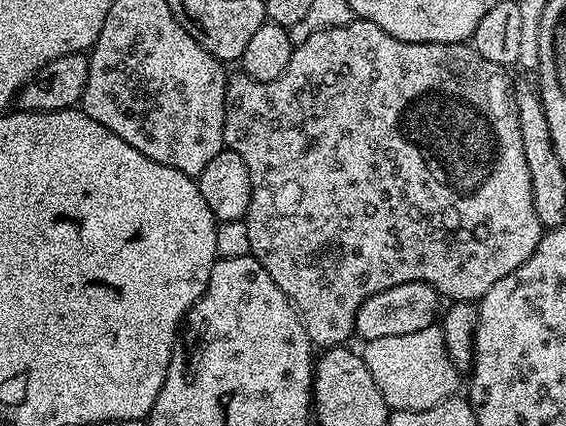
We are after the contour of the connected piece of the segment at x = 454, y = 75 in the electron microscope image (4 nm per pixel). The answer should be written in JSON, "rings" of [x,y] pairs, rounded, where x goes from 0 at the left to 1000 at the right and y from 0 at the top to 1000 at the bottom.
{"rings":[[[625,42],[624,52],[613,59],[571,68],[564,77],[549,77],[549,87],[542,87],[542,96],[523,103],[507,162],[500,162],[500,171],[493,181],[486,181],[486,190],[472,190],[470,195],[451,190],[431,171],[406,174],[403,178],[398,197],[394,322],[398,324],[398,345],[403,352],[422,359],[422,369],[429,369],[429,380],[436,385],[436,406],[443,406],[443,444],[447,446],[443,453],[443,481],[440,484],[440,498],[431,509],[436,552],[442,556],[440,596],[458,613],[458,622],[465,622],[465,631],[472,631],[472,641],[479,641],[479,660],[486,660],[486,669],[493,669],[498,688],[523,721],[525,737],[532,744],[532,761],[542,772],[542,791],[555,817],[580,819],[615,808],[618,803],[615,796],[624,796],[627,786],[629,735],[633,735],[634,721],[652,697],[661,695],[663,688],[675,688],[677,681],[691,678],[693,671],[714,669],[721,662],[751,662],[788,704],[793,700],[793,707],[846,707],[857,695],[860,678],[867,678],[867,669],[875,669],[875,660],[889,660],[889,650],[896,650],[896,641],[910,641],[910,631],[917,631],[917,622],[924,622],[924,613],[931,613],[931,603],[938,603],[938,594],[945,594],[959,549],[959,535],[952,519],[952,500],[945,495],[945,472],[942,469],[942,446],[938,444],[938,406],[931,397],[931,369],[924,369],[924,312],[917,312],[917,265],[913,263],[910,195],[905,183],[899,188],[899,171],[894,160],[883,157],[875,143],[860,143],[853,134],[846,134],[846,124],[827,99],[721,101],[691,87],[691,77],[677,77],[677,68],[670,68],[670,59],[663,59],[655,49]]]}

